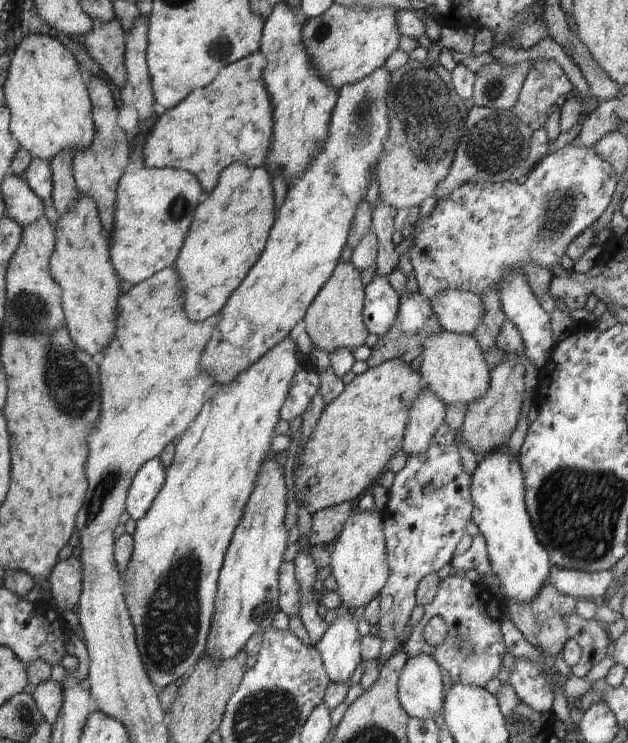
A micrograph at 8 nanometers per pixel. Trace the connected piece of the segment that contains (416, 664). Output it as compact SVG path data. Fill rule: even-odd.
M428 654L408 658L398 680L398 701L409 717L436 720L444 716L442 668Z

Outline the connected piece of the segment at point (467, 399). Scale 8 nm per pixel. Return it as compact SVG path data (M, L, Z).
M443 330L440 334L430 334L422 344L420 374L424 388L434 394L445 407L452 404L470 406L470 402L480 400L490 386L490 372L483 350L473 336L454 334Z

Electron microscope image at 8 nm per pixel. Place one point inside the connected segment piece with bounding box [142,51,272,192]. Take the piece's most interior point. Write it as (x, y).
(229, 121)

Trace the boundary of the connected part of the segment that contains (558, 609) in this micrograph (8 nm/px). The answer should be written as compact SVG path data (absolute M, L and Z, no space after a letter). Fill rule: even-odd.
M549 582L540 588L540 592L536 596L538 598L534 598L534 602L524 602L524 604L520 604L516 600L507 600L504 603L504 609L509 620L520 630L528 644L548 653L556 660L558 654L562 653L566 646L566 642L570 640L568 628L566 628L566 618L570 614L574 614L577 600L560 594Z

